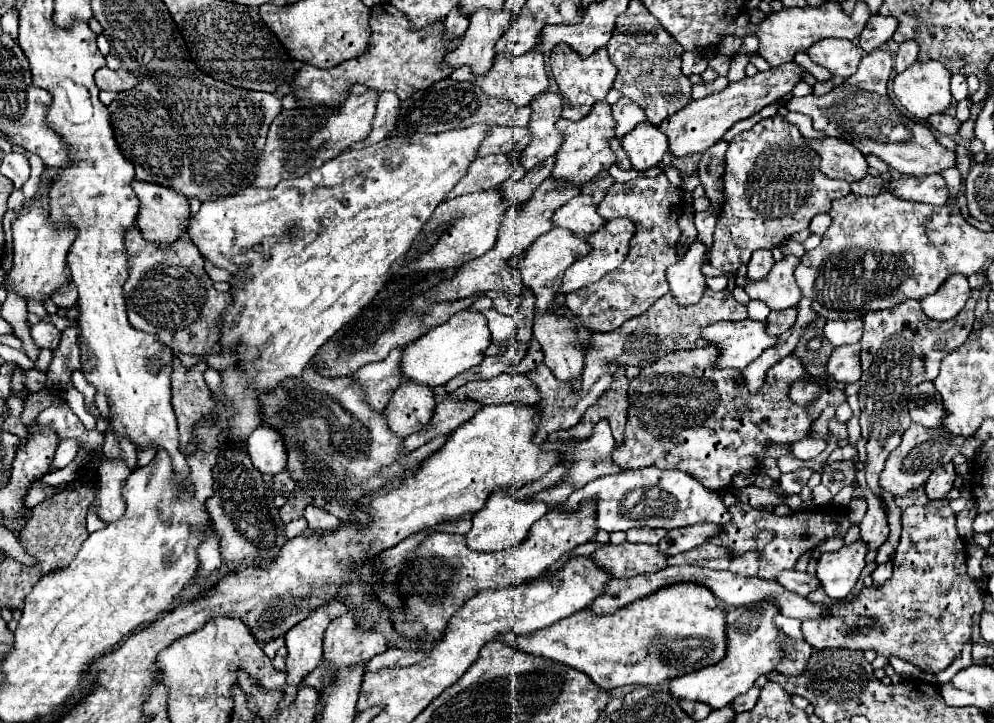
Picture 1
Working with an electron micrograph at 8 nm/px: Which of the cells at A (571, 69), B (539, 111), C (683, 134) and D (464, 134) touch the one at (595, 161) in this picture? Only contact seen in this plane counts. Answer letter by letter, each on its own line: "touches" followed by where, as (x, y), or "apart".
A: touches (585, 115)
B: touches (561, 134)
C: apart
D: apart

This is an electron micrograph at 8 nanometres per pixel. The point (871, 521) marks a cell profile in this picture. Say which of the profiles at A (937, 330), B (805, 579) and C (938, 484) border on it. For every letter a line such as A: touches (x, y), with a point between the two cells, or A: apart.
A: touches (867, 483)
B: apart
C: apart

